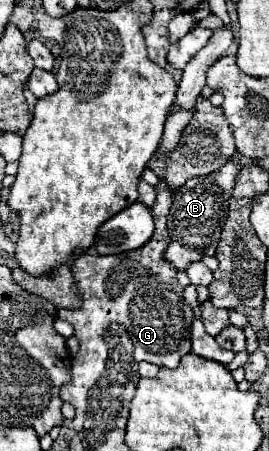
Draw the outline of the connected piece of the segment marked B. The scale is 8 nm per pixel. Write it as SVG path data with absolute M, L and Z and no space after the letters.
M233 154L227 160L227 164L221 166L217 172L209 176L191 178L173 192L173 204L171 204L169 220L167 220L171 242L165 256L177 270L185 270L187 264L201 260L203 256L215 254L223 222L227 218L227 198L231 196L235 176L245 164L247 164L247 158L243 158L241 154Z

